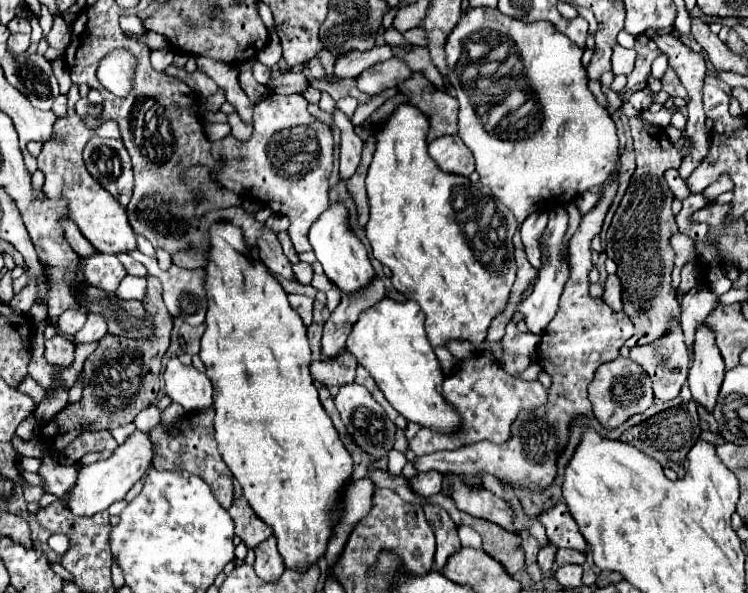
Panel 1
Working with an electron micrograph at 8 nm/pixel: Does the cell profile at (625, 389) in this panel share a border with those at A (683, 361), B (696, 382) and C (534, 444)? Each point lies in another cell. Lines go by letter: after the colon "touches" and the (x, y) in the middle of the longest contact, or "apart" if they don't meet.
A: touches (646, 373)
B: apart
C: touches (593, 379)

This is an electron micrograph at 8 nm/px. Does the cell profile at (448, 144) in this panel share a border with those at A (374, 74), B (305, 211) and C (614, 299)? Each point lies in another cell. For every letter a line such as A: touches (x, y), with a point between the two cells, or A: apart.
A: apart
B: apart
C: apart

